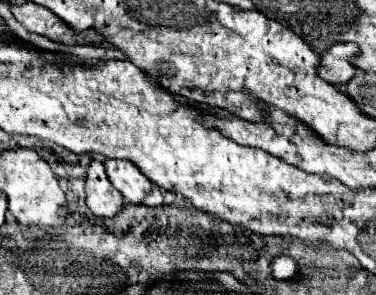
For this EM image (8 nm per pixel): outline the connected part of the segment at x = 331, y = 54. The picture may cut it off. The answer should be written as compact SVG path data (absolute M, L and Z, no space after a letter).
M333 44L329 50L321 52L319 76L331 84L345 84L357 72L351 64L355 52L359 52L355 44Z

